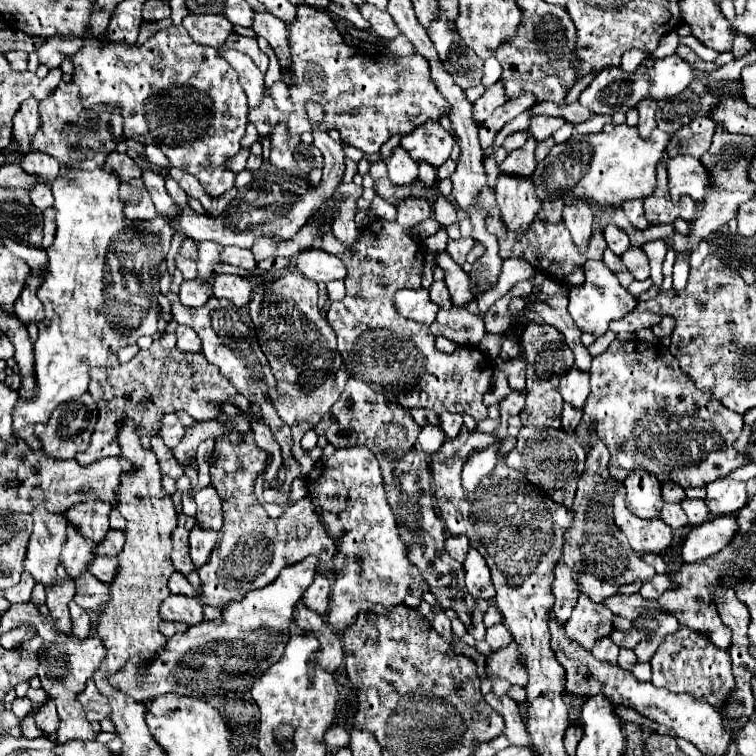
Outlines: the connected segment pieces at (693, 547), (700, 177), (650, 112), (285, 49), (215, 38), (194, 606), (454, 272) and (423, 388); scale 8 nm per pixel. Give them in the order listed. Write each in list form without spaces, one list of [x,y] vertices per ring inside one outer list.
[[[733,515],[715,517],[699,527],[693,527],[683,543],[683,561],[697,563],[719,553],[733,541],[735,533],[739,531],[737,527],[739,525]]]
[[[677,155],[667,163],[669,177],[669,195],[671,201],[677,203],[683,195],[693,197],[693,201],[703,201],[709,189],[709,177],[705,177],[705,169],[701,169],[701,161],[689,155]]]
[[[645,97],[645,101],[641,101],[637,105],[639,109],[639,133],[641,137],[649,137],[651,131],[657,127],[655,123],[655,109],[657,109],[657,101],[653,101],[651,97]]]
[[[257,13],[253,29],[259,37],[263,37],[275,51],[279,65],[281,65],[281,79],[289,87],[293,85],[293,79],[289,77],[291,71],[291,47],[289,47],[289,31],[281,19],[277,19],[271,13]]]
[[[189,15],[183,19],[183,27],[197,43],[209,47],[223,47],[227,37],[235,33],[233,23],[225,15]]]
[[[171,595],[165,601],[165,605],[161,605],[161,617],[167,621],[181,621],[187,625],[195,625],[201,619],[205,619],[199,599],[181,595]]]
[[[447,251],[435,253],[435,261],[443,269],[443,273],[445,273],[445,283],[449,287],[449,291],[451,291],[453,305],[463,307],[463,303],[471,299],[471,293],[469,293],[469,275],[461,269],[461,265],[457,265],[449,257]]]
[[[407,197],[397,205],[397,221],[389,223],[385,219],[375,219],[369,223],[363,231],[359,241],[353,247],[343,247],[339,239],[335,239],[333,233],[325,233],[321,237],[321,249],[337,255],[345,267],[345,287],[347,293],[341,301],[331,303],[327,311],[327,321],[333,327],[337,335],[337,349],[343,357],[343,363],[347,371],[361,381],[371,383],[377,391],[381,391],[385,397],[397,401],[399,405],[421,407],[421,409],[433,409],[435,413],[467,413],[473,419],[485,419],[487,407],[483,405],[483,395],[489,391],[491,379],[493,379],[493,367],[489,365],[487,357],[473,347],[457,347],[451,355],[441,353],[435,349],[435,337],[431,335],[427,325],[417,325],[415,321],[405,321],[403,317],[397,317],[397,311],[393,309],[393,293],[403,287],[421,287],[421,273],[425,263],[425,247],[419,239],[411,237],[411,229],[423,223],[431,217],[431,203],[421,197]]]

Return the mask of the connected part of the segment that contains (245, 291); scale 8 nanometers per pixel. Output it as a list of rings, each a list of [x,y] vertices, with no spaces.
[[[217,275],[215,277],[215,297],[225,297],[237,307],[243,307],[253,297],[253,285],[239,275]]]

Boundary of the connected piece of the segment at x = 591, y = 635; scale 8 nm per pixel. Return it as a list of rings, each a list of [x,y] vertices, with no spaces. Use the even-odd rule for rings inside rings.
[[[579,595],[579,601],[565,623],[565,633],[585,649],[591,649],[599,637],[613,631],[613,617],[609,607],[593,603],[587,595]]]

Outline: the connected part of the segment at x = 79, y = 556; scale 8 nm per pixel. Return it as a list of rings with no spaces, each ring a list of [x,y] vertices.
[[[67,525],[67,541],[63,545],[61,565],[65,567],[69,579],[77,581],[89,569],[91,561],[95,559],[93,547],[95,545],[89,545],[89,541],[85,541],[85,537],[81,537],[81,533],[77,533],[77,529]]]

